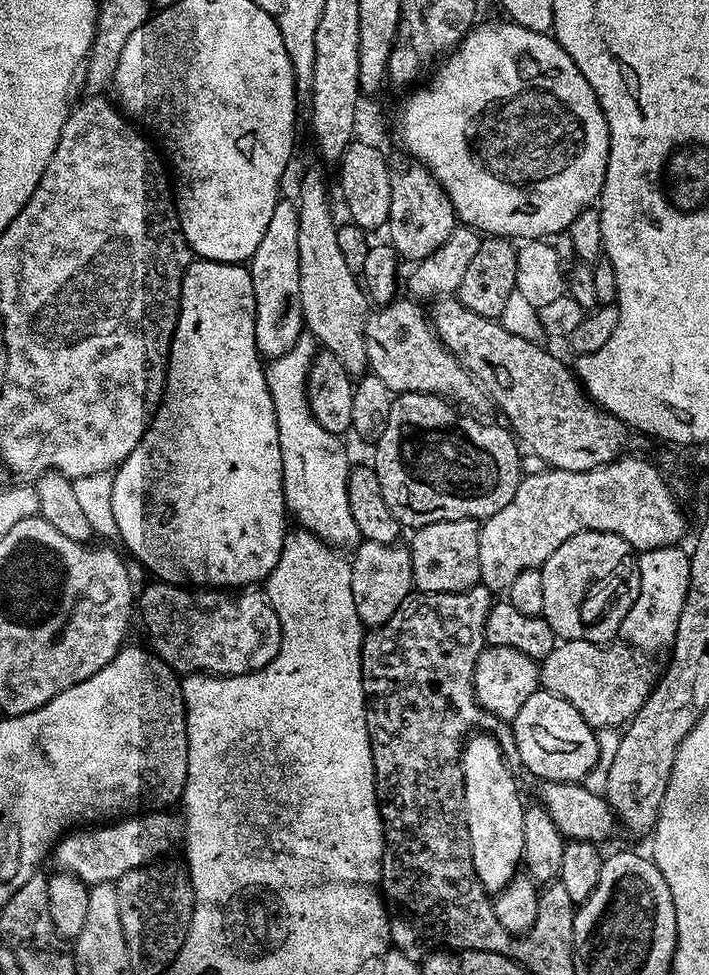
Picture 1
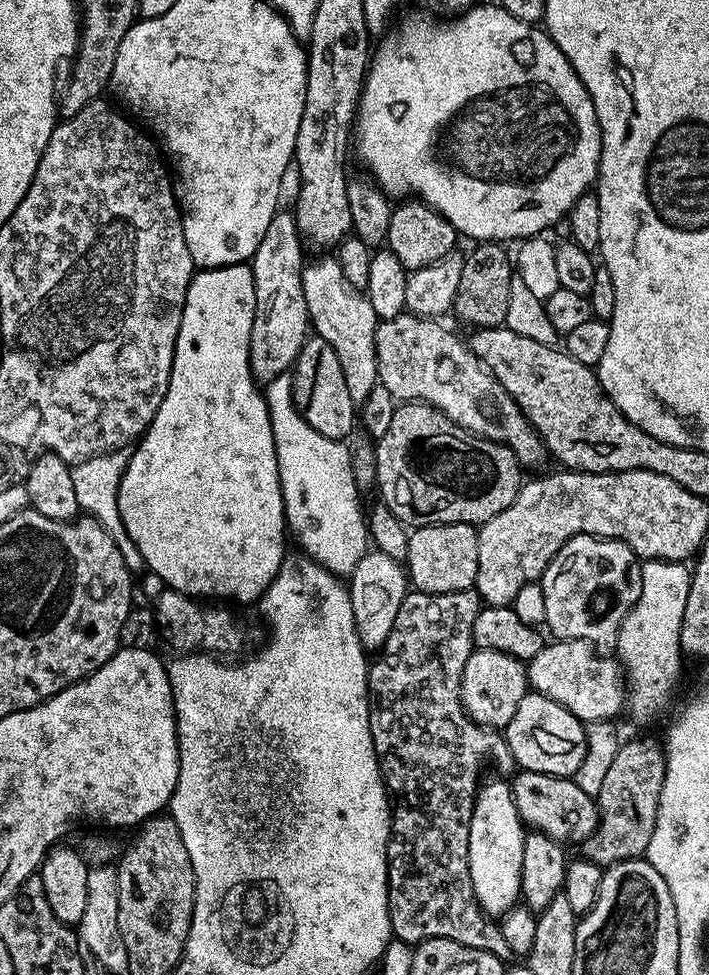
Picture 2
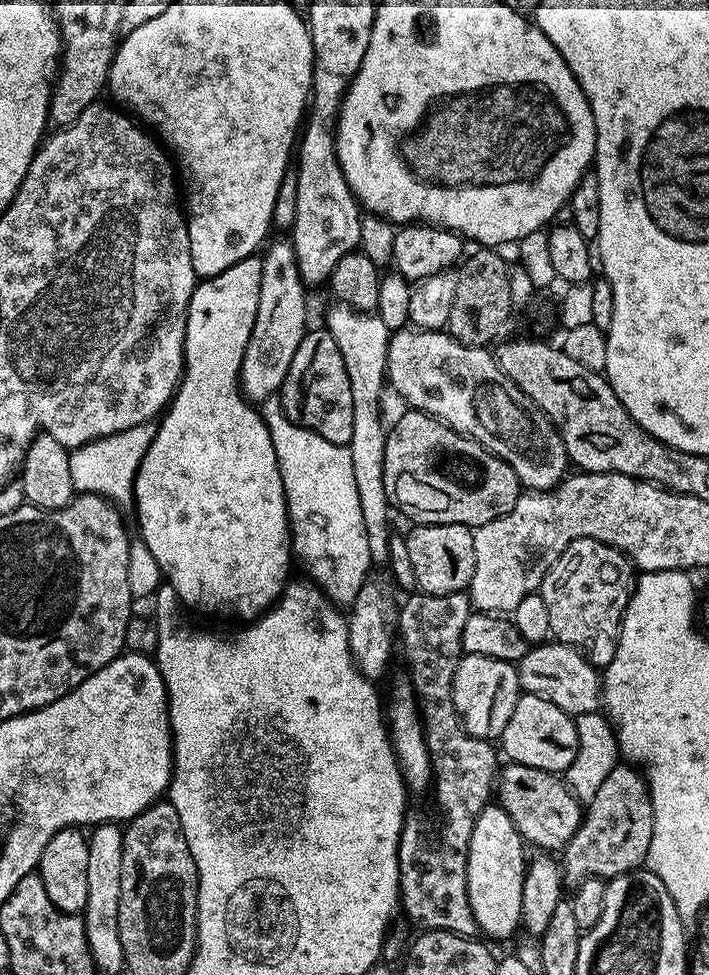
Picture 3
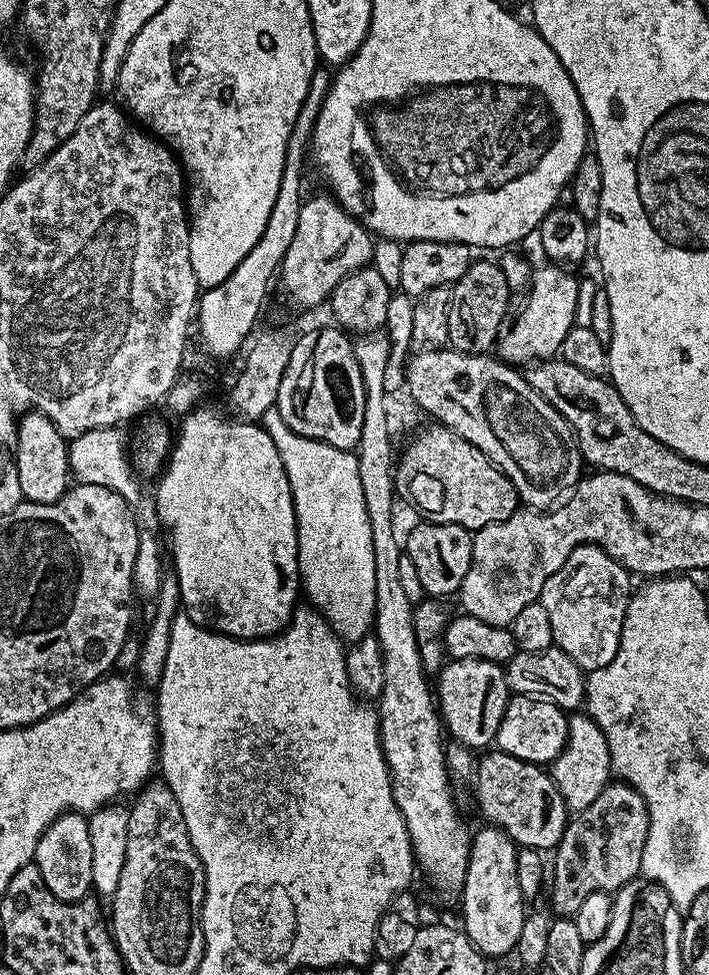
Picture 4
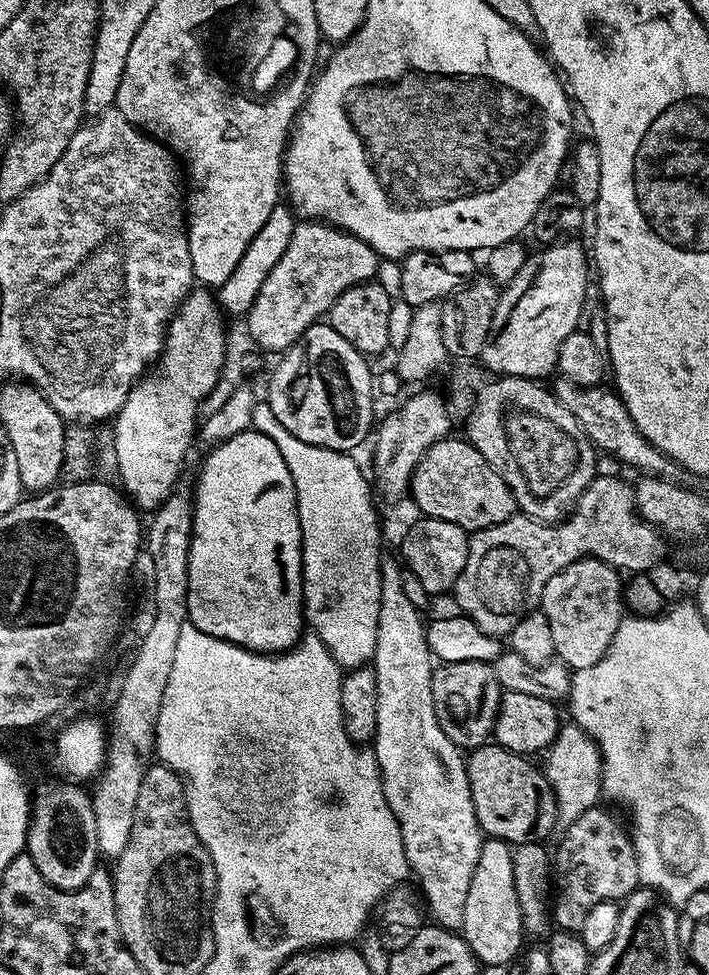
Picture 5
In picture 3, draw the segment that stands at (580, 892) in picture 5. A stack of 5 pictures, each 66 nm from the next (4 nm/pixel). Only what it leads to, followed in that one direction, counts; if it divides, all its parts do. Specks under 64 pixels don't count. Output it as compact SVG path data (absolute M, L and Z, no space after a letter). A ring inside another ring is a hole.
M620 762L605 782L599 787L592 801L586 804L584 819L581 820L574 838L562 850L564 882L574 890L584 880L613 880L627 872L635 872L647 861L650 850L650 838L654 834L654 806L648 793L647 779L639 767L628 762Z

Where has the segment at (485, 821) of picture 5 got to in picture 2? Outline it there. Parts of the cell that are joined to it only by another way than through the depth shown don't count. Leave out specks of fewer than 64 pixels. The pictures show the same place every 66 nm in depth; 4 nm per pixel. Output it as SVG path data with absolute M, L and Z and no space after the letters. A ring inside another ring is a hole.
M520 770L511 777L510 783L514 806L518 806L520 820L529 829L576 846L583 845L584 840L594 834L600 821L600 812L596 808L594 797L586 794L576 784L575 779Z

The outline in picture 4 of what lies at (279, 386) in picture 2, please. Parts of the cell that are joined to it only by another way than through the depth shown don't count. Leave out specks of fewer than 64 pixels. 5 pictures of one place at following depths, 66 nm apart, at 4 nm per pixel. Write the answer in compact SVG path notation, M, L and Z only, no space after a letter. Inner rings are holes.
M277 408L266 410L262 426L270 438L274 438L274 446L278 446L278 454L282 458L282 466L286 470L286 478L290 482L292 501L296 511L296 541L298 554L296 561L300 563L300 583L303 595L308 595L307 603L326 618L326 622L337 636L344 642L355 642L369 635L376 619L376 599L374 598L374 546L370 543L370 520L366 518L366 502L362 499L362 484L358 479L358 462L355 451L346 448L331 448L317 440L306 438L290 426L282 418Z

